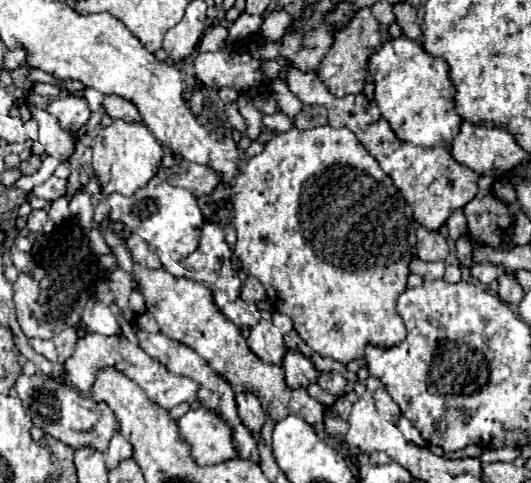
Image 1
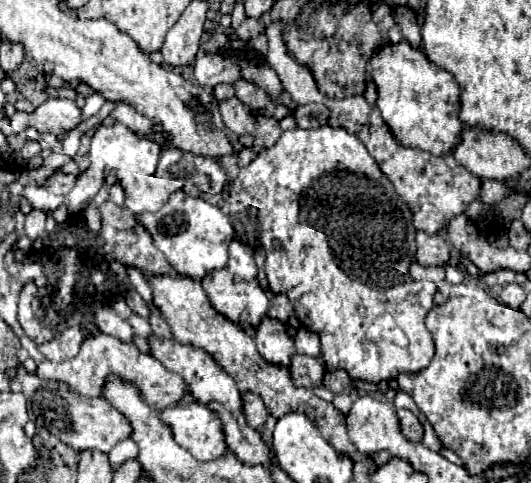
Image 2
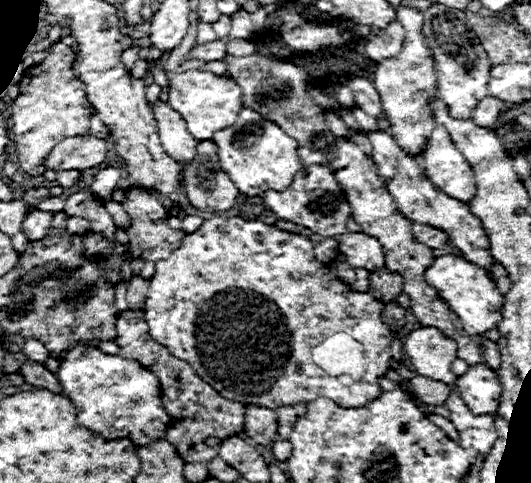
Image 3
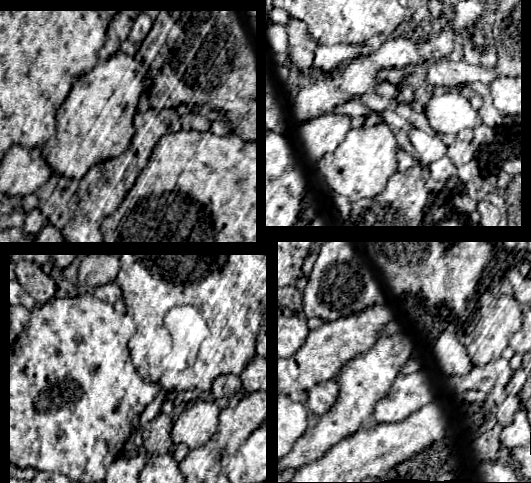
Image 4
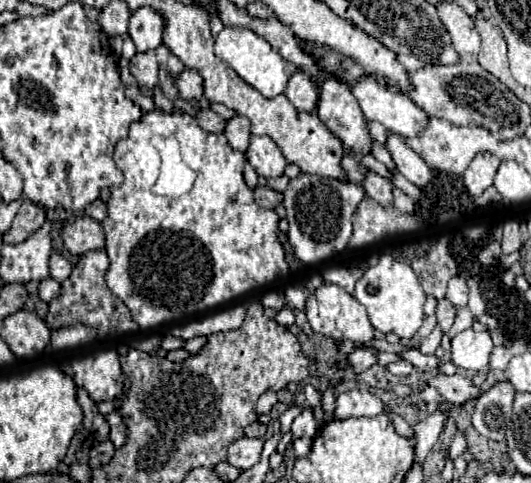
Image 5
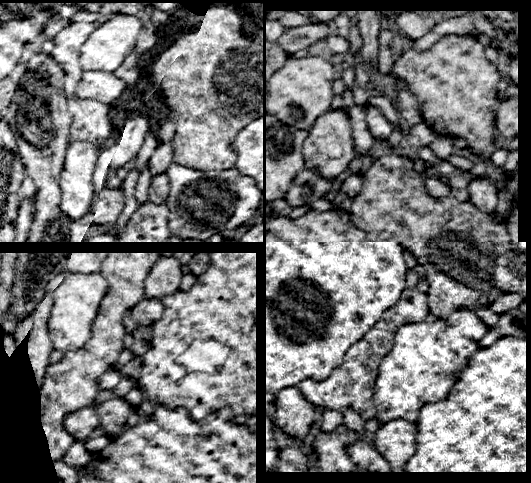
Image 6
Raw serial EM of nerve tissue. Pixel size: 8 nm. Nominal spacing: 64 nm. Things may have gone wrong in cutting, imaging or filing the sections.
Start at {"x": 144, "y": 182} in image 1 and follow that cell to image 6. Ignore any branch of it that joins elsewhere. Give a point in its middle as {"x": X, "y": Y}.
{"x": 301, "y": 92}

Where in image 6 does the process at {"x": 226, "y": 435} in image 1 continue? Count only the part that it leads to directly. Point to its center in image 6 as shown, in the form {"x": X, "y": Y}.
{"x": 75, "y": 182}

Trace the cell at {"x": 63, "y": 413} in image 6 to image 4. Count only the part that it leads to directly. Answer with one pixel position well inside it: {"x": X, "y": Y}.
{"x": 335, "y": 343}

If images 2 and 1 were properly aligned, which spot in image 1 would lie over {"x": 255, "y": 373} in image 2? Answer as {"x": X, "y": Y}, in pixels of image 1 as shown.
{"x": 253, "y": 375}

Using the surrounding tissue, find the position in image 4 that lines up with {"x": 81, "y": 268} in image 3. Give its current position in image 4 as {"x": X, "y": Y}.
{"x": 227, "y": 64}

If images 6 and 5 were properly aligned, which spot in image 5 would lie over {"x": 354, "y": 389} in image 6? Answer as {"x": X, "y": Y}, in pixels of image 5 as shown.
{"x": 83, "y": 302}

